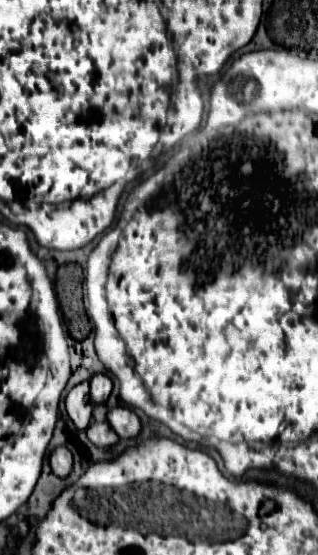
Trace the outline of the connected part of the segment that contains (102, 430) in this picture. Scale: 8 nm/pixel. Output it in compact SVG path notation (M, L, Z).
M94 422L88 426L86 436L90 438L90 442L94 442L100 448L108 448L112 444L118 442L118 434L114 434L114 430L110 428L108 422Z

